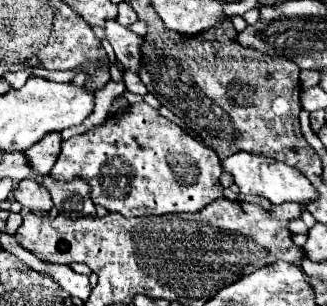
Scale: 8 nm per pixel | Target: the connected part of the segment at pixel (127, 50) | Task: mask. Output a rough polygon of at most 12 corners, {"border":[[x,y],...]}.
{"border":[[116,21],[104,37],[124,69],[138,73],[142,37]]}

